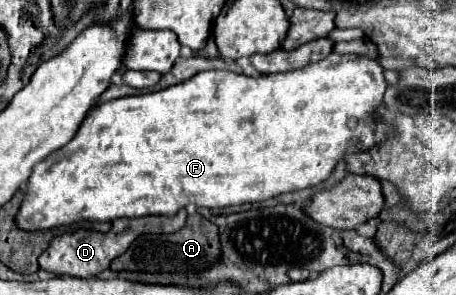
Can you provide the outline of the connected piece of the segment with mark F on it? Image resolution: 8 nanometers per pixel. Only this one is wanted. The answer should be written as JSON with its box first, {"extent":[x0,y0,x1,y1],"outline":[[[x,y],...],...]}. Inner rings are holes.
{"extent":[18,52,398,230],"outline":[[[330,52],[324,60],[312,62],[304,68],[290,70],[290,72],[278,72],[278,74],[260,74],[258,78],[250,78],[244,74],[236,74],[230,70],[206,70],[198,72],[196,76],[188,78],[186,82],[168,86],[158,92],[150,94],[140,94],[140,96],[126,96],[126,98],[116,98],[110,102],[104,102],[90,110],[82,126],[78,128],[76,136],[56,152],[52,152],[46,160],[34,166],[32,178],[26,188],[26,198],[18,210],[18,226],[26,230],[46,230],[54,226],[68,226],[78,220],[96,220],[96,222],[112,222],[116,218],[138,218],[138,216],[150,216],[150,214],[160,214],[160,216],[174,216],[180,208],[186,206],[186,202],[196,204],[198,208],[224,208],[224,206],[236,206],[236,204],[246,204],[246,202],[262,202],[268,198],[274,198],[284,192],[294,192],[310,186],[318,186],[324,180],[330,178],[334,172],[336,164],[344,160],[350,154],[366,152],[374,146],[380,146],[388,142],[390,138],[398,136],[398,130],[384,122],[378,120],[378,108],[384,106],[384,92],[388,90],[388,82],[384,78],[384,68],[376,58],[368,56],[358,56],[358,54],[336,54]]]}

